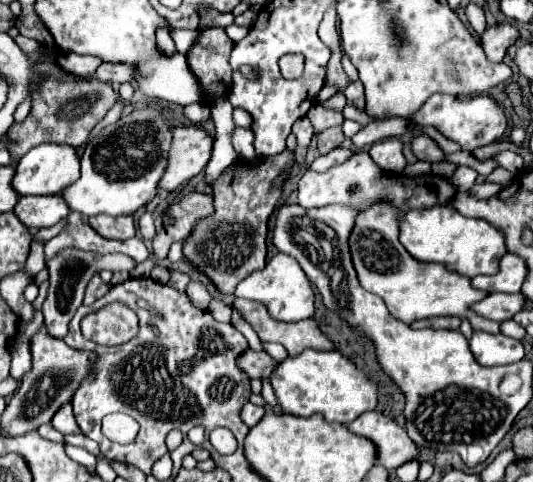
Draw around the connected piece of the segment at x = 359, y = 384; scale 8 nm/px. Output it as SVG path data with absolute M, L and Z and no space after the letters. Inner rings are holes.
M304 350L298 356L288 356L272 370L272 388L282 412L292 416L312 416L322 414L328 422L348 424L360 414L374 410L378 402L376 384L370 382L362 370L358 370L348 358L338 354L338 350L316 352Z

